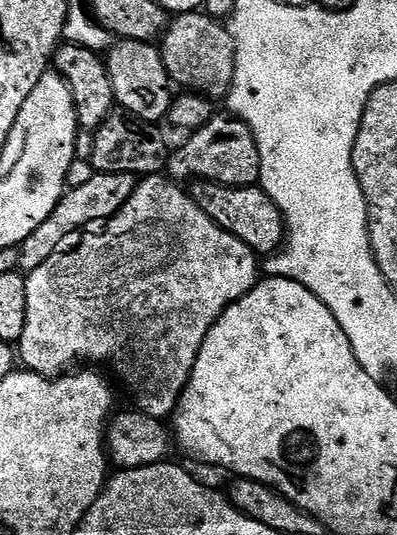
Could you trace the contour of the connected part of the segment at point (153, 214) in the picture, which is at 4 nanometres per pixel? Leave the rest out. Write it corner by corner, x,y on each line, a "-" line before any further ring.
162,174
139,179
132,198
128,198
128,202
124,202
124,206
115,216
111,216
109,220
105,221
103,228
106,229
103,232
98,232
95,236
80,241
75,248
67,247
65,250
54,252
52,258
48,258
48,262
44,262
44,266
40,266
36,271
26,276
28,322
24,322
24,334
17,342
16,352
21,363
23,360
26,363
23,365
29,371
36,373
37,376
57,378
69,373
75,366
85,365
82,364
85,360
90,363
87,364
90,366
107,364
130,387
130,396
134,399
133,407
137,411
160,421
173,417
174,411
178,409
182,392
188,386
192,366
196,366
200,346
204,346
204,338
208,338
208,330
212,330
212,326
220,318
220,314
224,314
224,310
228,306
232,306
237,300
244,298
244,294
252,291
260,279
260,260
256,253
247,244
240,242
240,238
228,234
228,230
216,226
216,222
212,222
212,218
208,218
208,214
204,214
204,210
200,206
196,206
189,191
182,189
181,192
177,187
181,188
173,179

